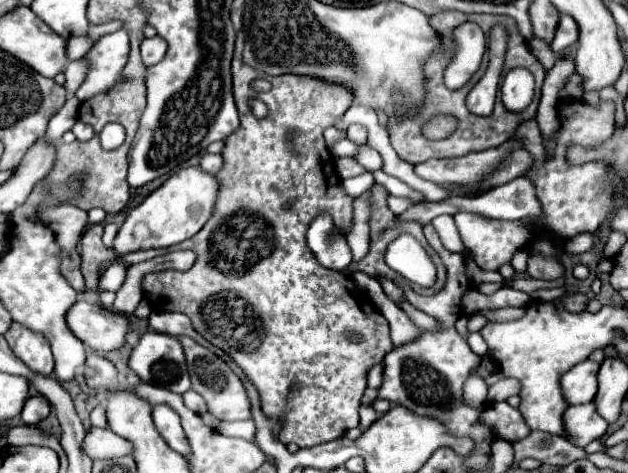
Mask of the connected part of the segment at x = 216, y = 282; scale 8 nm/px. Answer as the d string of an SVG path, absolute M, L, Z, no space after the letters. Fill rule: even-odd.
M241 30L236 34L231 62L234 100L240 112L240 128L226 138L222 148L224 166L216 174L220 190L214 212L196 236L176 246L176 250L194 250L198 254L198 260L188 272L146 274L142 289L145 297L156 309L159 309L161 296L160 309L186 314L198 334L202 334L210 344L222 348L244 370L244 374L260 394L264 416L282 422L282 430L278 434L278 440L282 444L294 442L298 444L298 448L310 448L336 440L344 436L348 428L358 426L358 408L362 392L366 388L366 376L372 366L380 364L384 356L394 350L392 340L388 336L386 318L376 314L372 306L362 306L362 300L352 294L350 272L366 272L372 278L382 276L388 280L398 280L398 274L390 272L384 262L386 244L390 244L390 240L394 240L394 236L400 236L402 232L412 234L428 252L430 244L422 236L422 226L418 222L398 222L398 216L394 216L386 204L390 194L384 186L374 184L370 188L368 254L360 262L352 262L346 272L336 272L318 264L306 244L306 232L312 220L318 214L330 214L334 224L344 232L350 232L354 228L354 198L344 194L340 178L334 172L334 160L326 158L326 144L322 136L322 132L328 126L334 126L334 122L340 120L344 112L352 106L354 92L344 84L328 82L316 76L268 76L242 60L245 43L246 34ZM254 78L266 78L272 84L272 90L254 96L254 90L250 88L250 82ZM252 98L258 98L268 106L266 118L256 118L252 114L248 104ZM224 222L226 230L218 230ZM228 294L244 302L228 302Z

